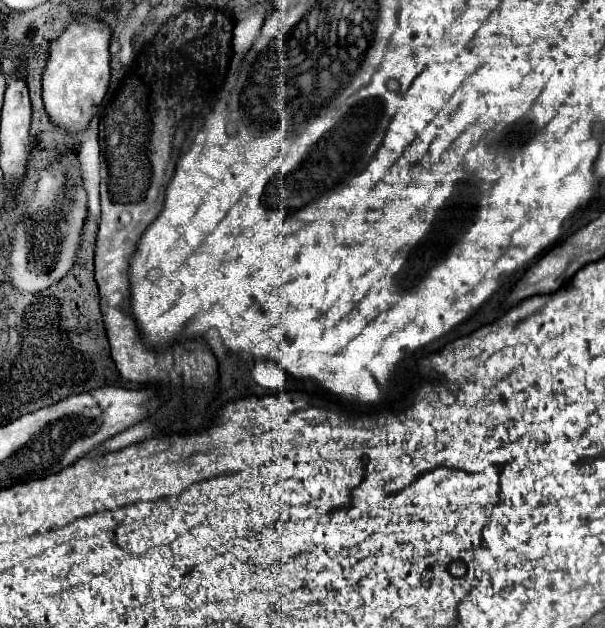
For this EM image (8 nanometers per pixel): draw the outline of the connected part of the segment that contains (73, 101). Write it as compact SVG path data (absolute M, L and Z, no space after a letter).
M78 17L74 23L66 27L66 31L56 39L56 45L52 45L44 75L42 75L42 87L44 87L44 107L50 117L50 121L68 131L68 133L80 133L88 127L90 119L94 117L96 109L100 107L108 85L110 85L110 29L102 21L94 17Z

